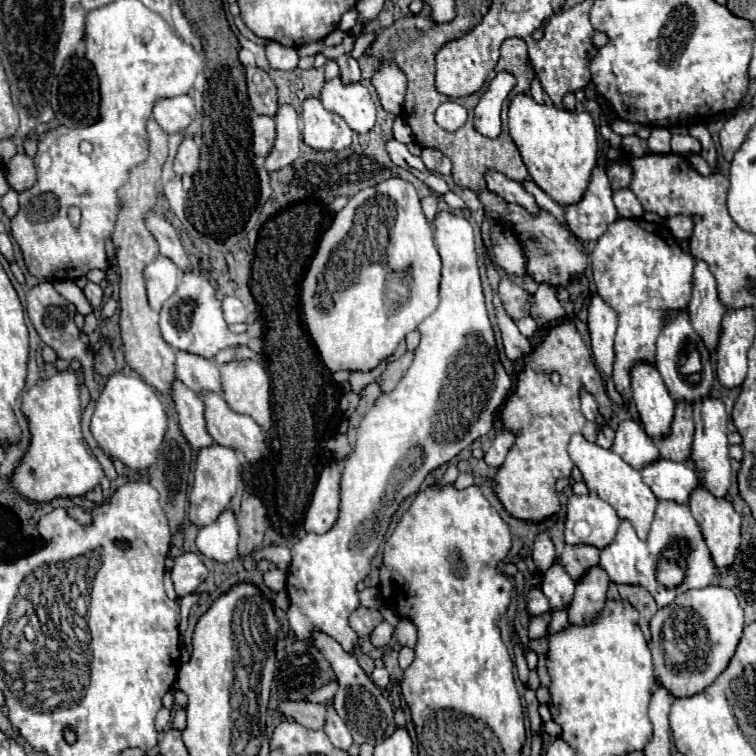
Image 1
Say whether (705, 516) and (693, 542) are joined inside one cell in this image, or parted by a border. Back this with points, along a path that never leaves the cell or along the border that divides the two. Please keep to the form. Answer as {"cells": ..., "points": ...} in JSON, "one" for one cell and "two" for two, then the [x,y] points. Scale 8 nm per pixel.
{"cells":"two","points":[[689,505],[690,512],[699,524],[701,533],[703,533],[712,562],[715,564],[716,577]]}

